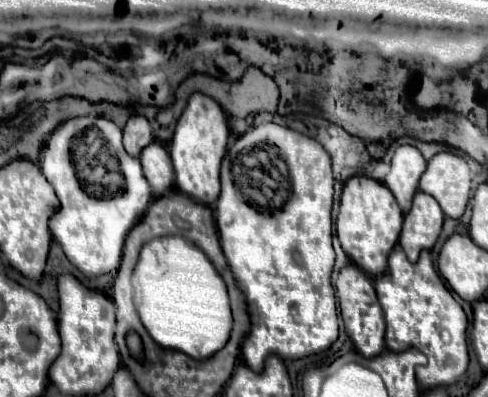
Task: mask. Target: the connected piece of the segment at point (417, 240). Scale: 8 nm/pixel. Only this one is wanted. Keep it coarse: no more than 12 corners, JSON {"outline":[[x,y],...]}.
{"outline":[[417,192],[405,214],[399,246],[411,262],[431,250],[445,214]]}

